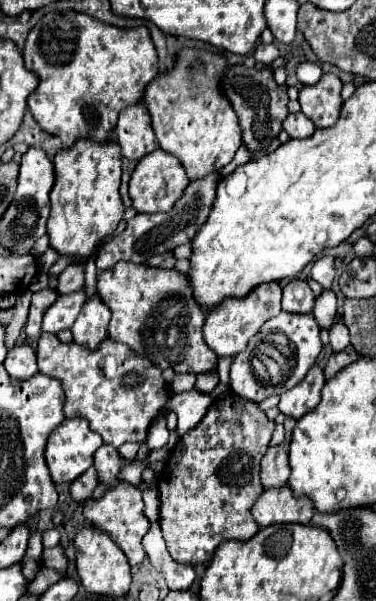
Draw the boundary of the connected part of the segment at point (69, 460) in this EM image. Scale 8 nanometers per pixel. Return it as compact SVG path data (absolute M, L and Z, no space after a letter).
M70 418L64 420L48 438L46 444L46 464L52 476L54 484L72 484L72 480L76 480L78 476L82 476L92 464L94 464L94 452L102 446L102 438L96 432L90 432L88 420L84 418Z

